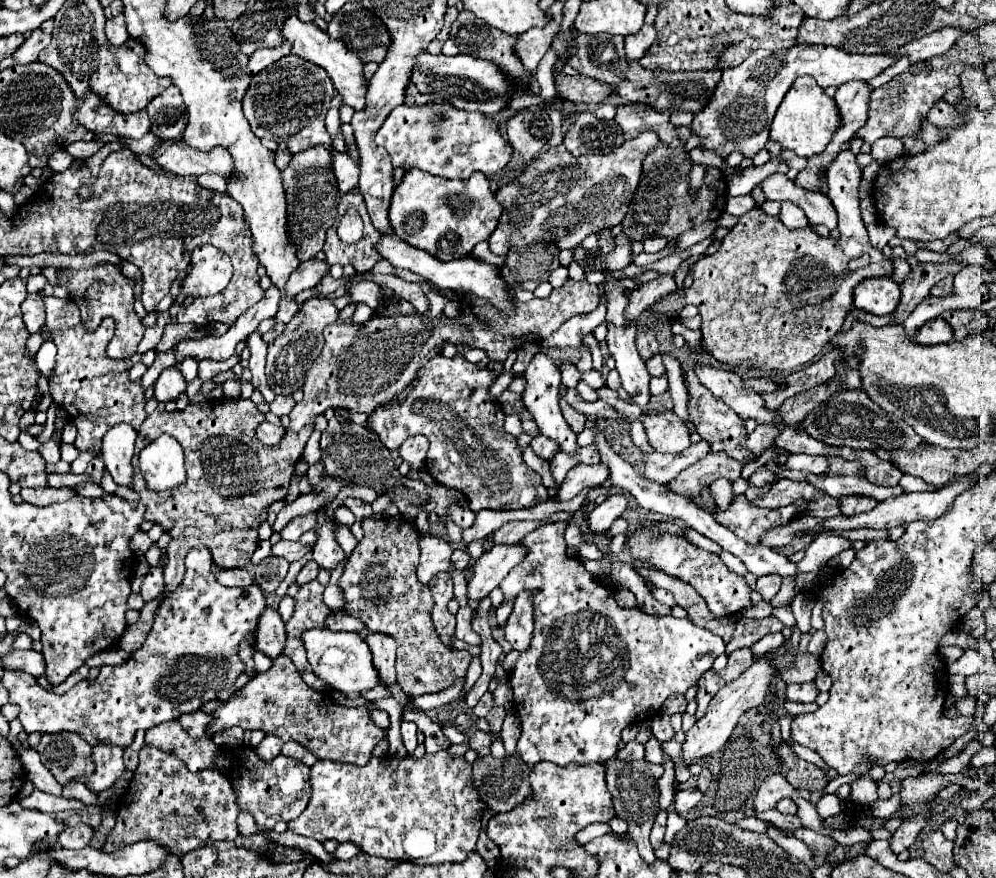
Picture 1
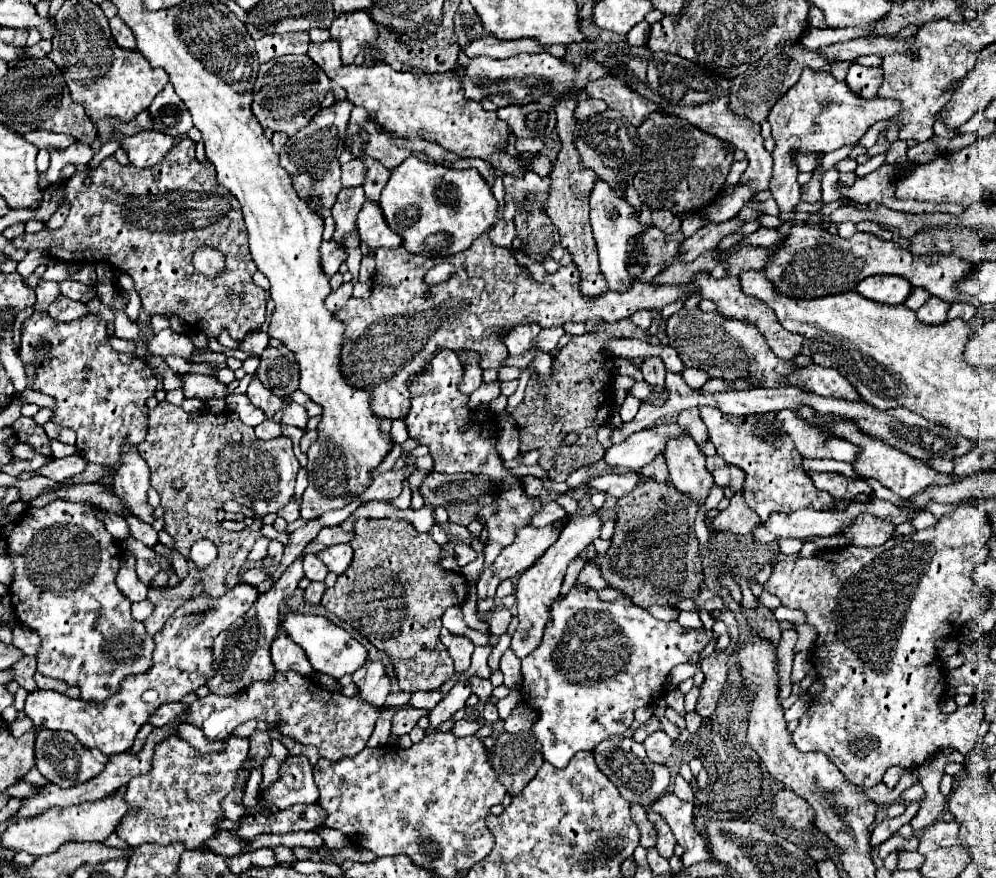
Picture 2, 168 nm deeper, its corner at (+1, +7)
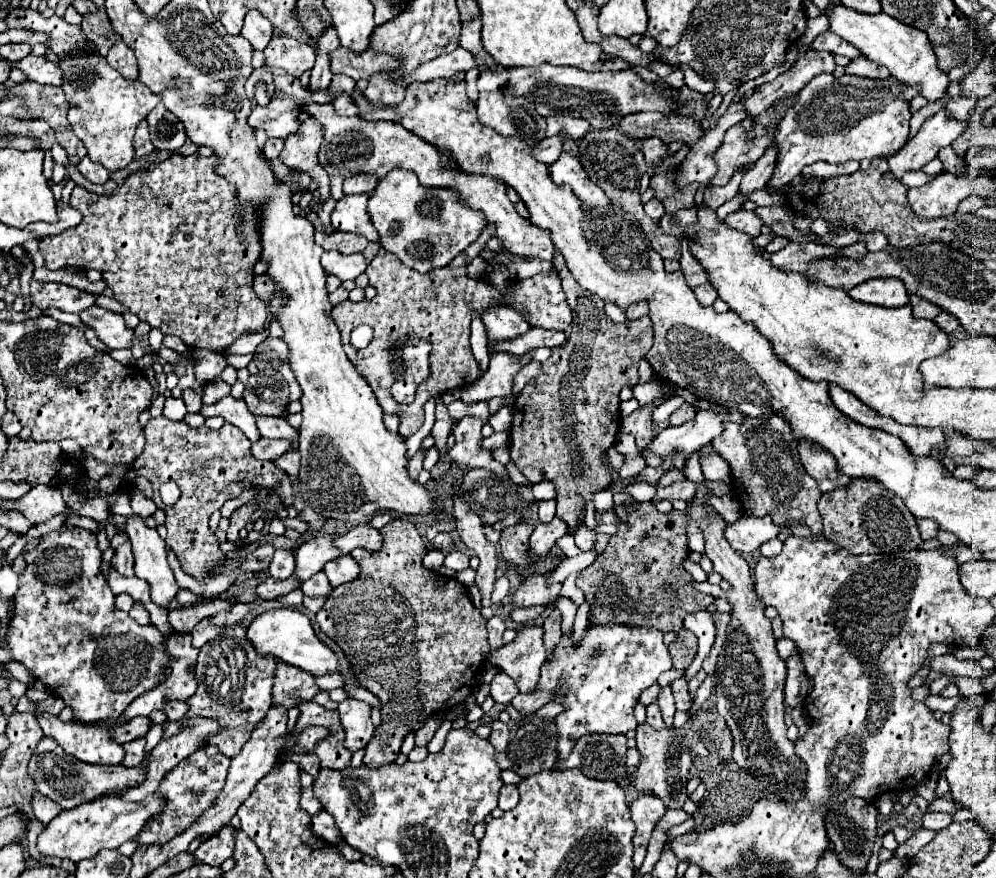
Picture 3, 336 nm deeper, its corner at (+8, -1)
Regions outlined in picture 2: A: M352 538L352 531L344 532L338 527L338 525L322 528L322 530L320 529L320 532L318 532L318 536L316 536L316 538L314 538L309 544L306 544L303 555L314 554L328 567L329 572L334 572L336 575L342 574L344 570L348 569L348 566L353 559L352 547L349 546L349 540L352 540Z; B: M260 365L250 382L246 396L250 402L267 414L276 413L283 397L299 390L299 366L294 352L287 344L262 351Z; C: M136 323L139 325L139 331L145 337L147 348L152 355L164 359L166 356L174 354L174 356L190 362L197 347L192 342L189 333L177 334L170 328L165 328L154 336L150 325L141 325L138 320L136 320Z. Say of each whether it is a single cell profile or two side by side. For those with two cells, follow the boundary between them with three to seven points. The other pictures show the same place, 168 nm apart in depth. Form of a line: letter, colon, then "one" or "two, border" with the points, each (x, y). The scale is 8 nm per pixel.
A: two, border (348, 543), (332, 544), (315, 554)
B: two, border (255, 375), (266, 387), (282, 397)
C: one

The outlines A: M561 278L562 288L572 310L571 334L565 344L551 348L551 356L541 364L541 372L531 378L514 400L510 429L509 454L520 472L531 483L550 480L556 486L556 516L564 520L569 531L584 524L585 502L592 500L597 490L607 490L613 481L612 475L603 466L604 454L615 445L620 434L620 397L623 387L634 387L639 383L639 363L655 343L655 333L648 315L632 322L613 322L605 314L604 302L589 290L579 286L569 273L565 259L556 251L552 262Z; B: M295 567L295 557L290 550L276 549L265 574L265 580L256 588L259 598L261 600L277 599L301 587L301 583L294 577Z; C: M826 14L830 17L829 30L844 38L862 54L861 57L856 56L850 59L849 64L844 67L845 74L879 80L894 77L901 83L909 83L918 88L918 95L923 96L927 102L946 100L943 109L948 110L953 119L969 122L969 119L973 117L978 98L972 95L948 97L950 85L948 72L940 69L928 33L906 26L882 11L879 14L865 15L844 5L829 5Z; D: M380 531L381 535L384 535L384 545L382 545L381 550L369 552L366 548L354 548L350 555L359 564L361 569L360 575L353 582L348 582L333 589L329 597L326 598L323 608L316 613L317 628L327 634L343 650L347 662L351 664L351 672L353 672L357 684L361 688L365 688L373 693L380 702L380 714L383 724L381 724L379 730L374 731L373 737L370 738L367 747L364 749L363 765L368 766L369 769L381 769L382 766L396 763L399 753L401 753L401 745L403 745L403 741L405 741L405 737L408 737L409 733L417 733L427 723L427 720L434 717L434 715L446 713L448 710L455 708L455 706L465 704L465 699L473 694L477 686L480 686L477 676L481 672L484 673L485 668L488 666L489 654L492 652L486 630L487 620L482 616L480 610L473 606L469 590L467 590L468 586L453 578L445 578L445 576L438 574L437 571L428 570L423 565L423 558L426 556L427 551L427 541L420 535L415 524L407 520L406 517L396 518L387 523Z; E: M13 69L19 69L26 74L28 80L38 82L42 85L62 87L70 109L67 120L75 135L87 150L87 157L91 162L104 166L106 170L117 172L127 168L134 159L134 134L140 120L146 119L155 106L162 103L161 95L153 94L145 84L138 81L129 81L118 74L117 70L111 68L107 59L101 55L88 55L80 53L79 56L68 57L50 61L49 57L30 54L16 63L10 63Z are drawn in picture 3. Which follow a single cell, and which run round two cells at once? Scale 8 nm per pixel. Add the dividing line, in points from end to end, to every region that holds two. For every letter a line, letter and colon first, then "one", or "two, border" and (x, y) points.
A: one
B: two, border (266, 574), (280, 579), (286, 578), (291, 574), (293, 575)
C: two, border (862, 55), (883, 65), (888, 70), (890, 76)
D: one
E: two, border (57, 60), (57, 65), (63, 71), (62, 87)

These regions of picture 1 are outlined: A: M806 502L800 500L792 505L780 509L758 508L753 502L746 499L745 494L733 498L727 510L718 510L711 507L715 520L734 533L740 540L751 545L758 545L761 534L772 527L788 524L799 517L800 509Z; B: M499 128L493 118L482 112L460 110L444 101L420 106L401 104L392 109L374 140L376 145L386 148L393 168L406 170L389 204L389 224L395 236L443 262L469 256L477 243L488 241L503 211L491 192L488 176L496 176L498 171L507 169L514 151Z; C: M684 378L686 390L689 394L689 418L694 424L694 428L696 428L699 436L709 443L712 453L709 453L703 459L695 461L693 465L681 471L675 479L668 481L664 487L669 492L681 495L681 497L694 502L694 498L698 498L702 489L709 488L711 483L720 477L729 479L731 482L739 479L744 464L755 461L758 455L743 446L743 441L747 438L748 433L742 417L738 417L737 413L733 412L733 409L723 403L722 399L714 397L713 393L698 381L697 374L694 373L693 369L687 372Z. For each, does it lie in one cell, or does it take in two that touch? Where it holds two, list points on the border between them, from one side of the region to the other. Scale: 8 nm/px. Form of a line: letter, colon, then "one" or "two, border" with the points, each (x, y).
A: one
B: two, border (406, 170), (420, 168), (445, 178), (466, 178), (476, 171), (487, 176)
C: two, border (712, 453), (716, 451), (726, 452), (743, 464)

